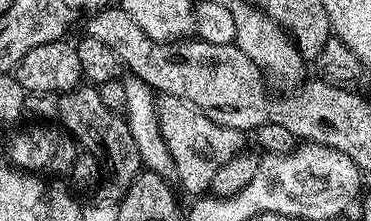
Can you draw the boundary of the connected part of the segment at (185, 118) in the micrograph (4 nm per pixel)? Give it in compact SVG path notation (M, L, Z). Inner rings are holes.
M162 95L158 104L158 120L168 153L172 153L176 179L182 182L190 197L201 196L209 188L216 169L220 169L224 161L232 161L232 157L243 150L243 132L212 121L212 117L184 97Z

